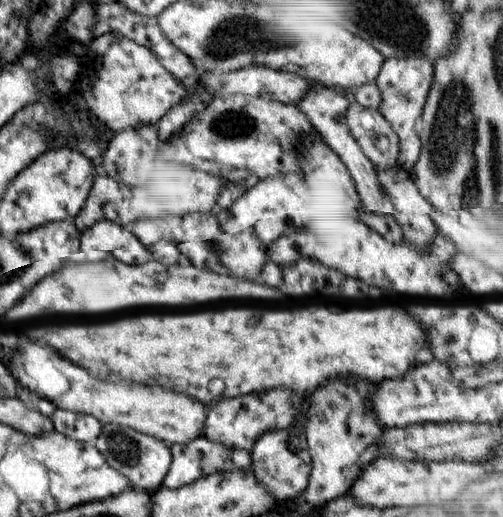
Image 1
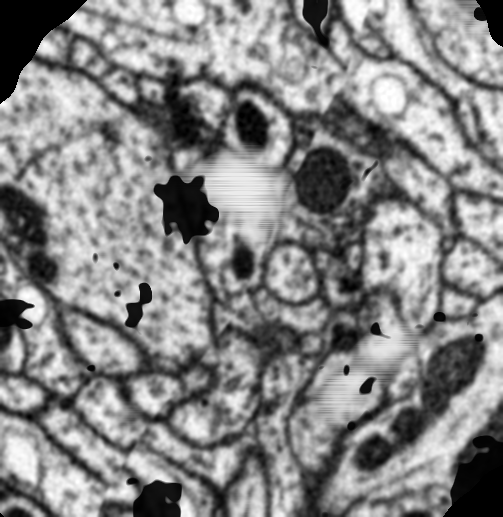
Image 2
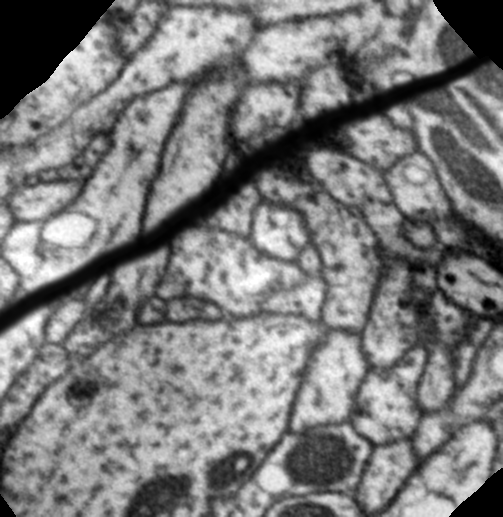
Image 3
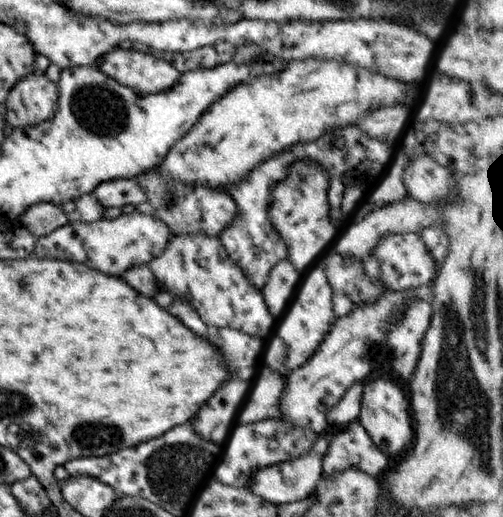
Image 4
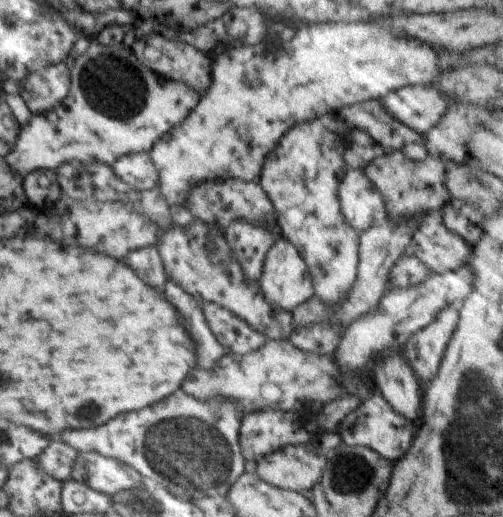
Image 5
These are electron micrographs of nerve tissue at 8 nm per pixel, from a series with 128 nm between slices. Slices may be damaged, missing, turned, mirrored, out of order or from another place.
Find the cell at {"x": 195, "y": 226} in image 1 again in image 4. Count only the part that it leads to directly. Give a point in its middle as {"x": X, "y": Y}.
{"x": 197, "y": 269}

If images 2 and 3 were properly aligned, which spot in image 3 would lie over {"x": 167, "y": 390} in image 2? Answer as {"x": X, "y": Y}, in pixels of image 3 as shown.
{"x": 371, "y": 351}

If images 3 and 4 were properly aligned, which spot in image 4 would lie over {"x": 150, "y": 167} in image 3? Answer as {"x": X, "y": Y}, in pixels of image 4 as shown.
{"x": 229, "y": 100}

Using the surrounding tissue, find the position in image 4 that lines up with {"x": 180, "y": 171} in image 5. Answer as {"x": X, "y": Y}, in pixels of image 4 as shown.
{"x": 176, "y": 196}

